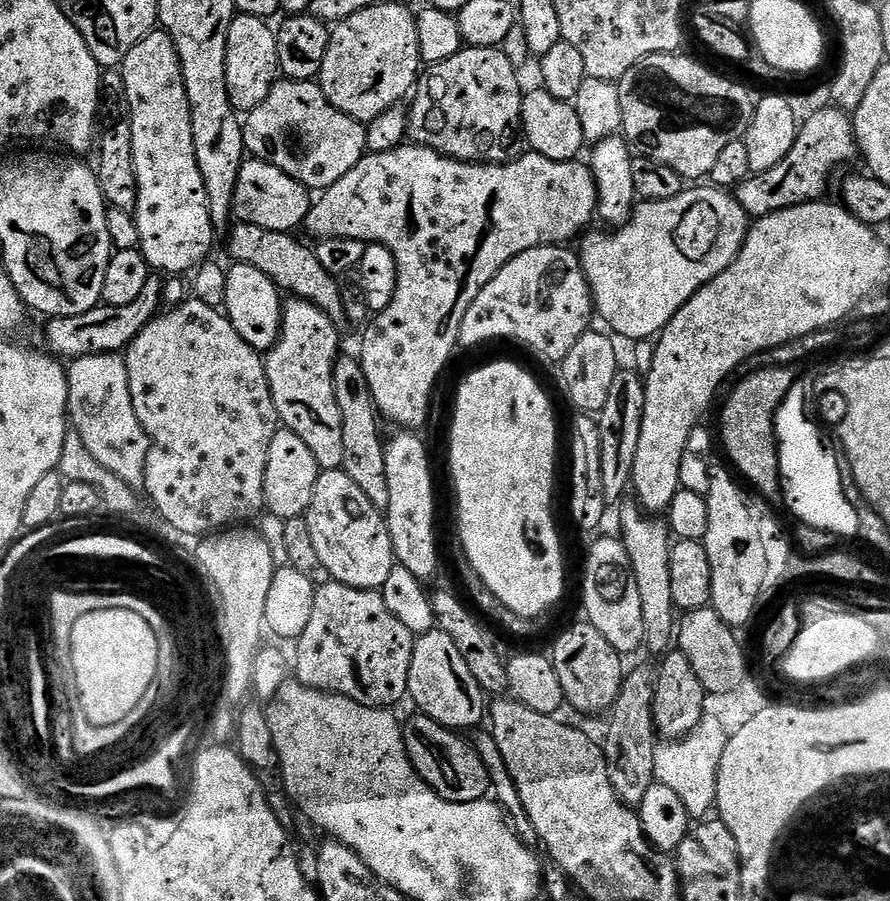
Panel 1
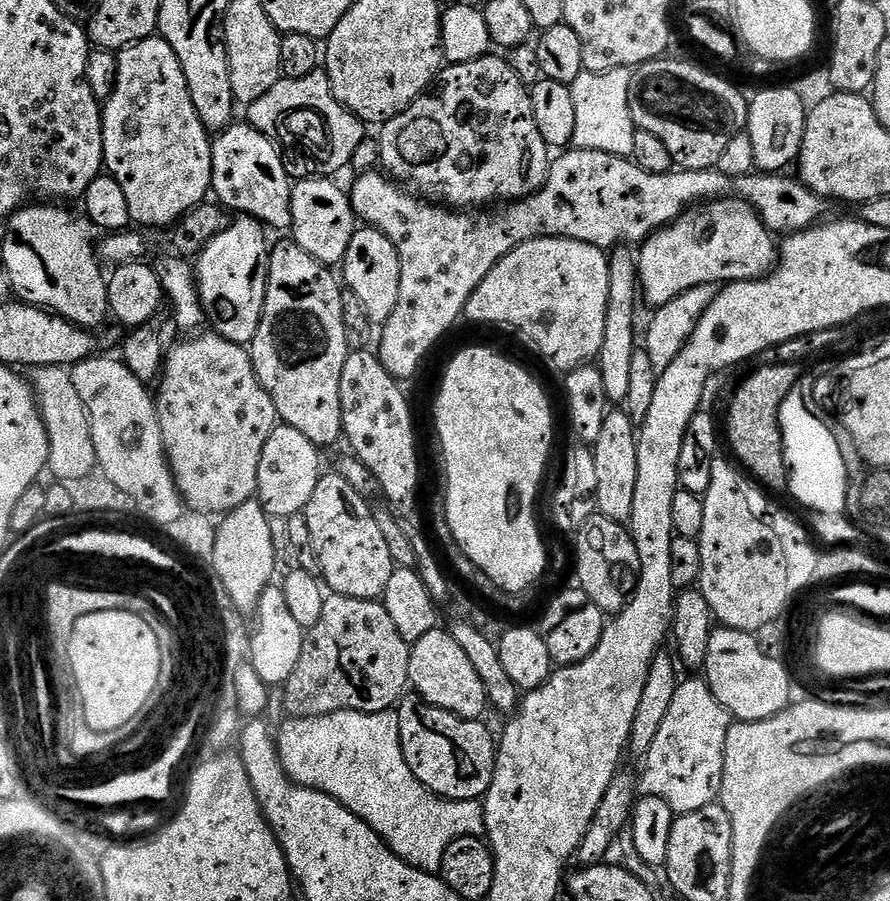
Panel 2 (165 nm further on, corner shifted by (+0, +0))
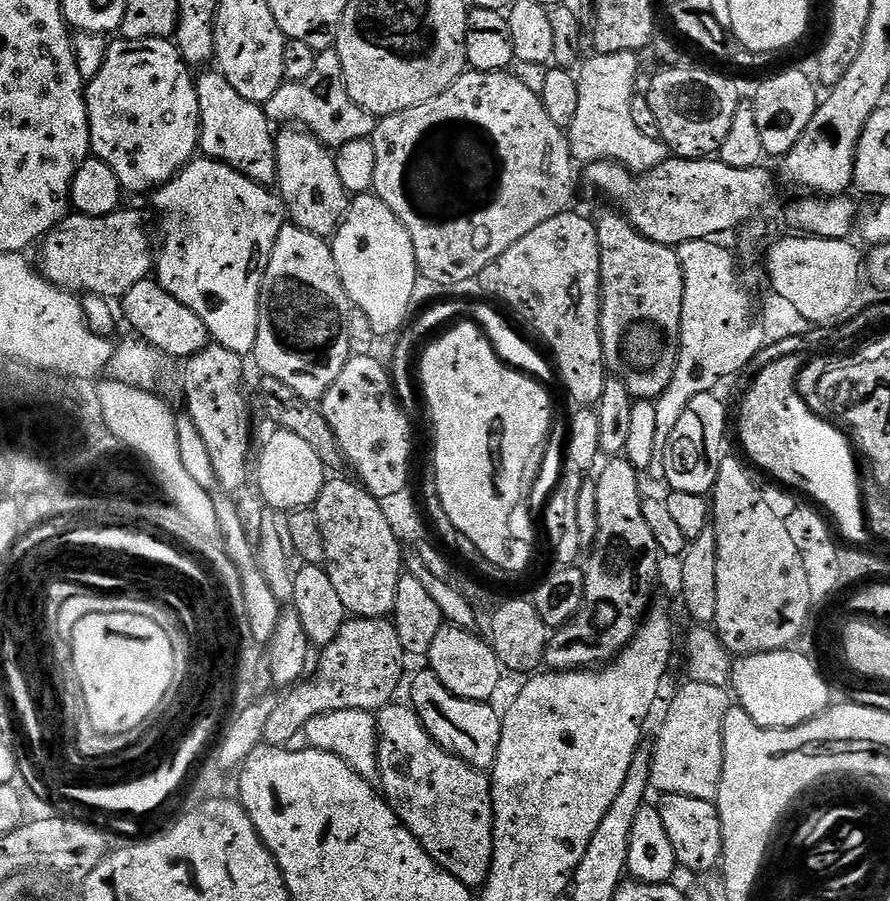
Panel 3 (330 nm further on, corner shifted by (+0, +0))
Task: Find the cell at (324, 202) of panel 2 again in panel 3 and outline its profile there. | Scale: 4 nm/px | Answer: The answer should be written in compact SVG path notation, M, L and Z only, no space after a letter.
M288 126L276 136L278 195L284 201L291 223L325 238L335 236L348 213L350 194L338 179L335 155L310 133Z

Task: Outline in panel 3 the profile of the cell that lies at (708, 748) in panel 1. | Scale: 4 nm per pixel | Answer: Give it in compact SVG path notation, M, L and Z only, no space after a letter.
M687 681L673 698L656 746L652 748L651 784L661 795L685 794L714 802L724 765L724 724L734 706L727 687Z

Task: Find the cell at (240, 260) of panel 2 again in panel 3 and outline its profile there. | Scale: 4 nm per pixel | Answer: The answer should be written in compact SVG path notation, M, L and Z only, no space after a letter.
M193 158L168 184L156 189L151 197L160 215L160 228L164 231L164 245L159 245L154 260L155 279L182 306L190 306L206 326L215 343L226 346L236 356L252 356L258 342L258 310L260 287L278 230L286 222L284 201L271 187L246 178L221 160Z

